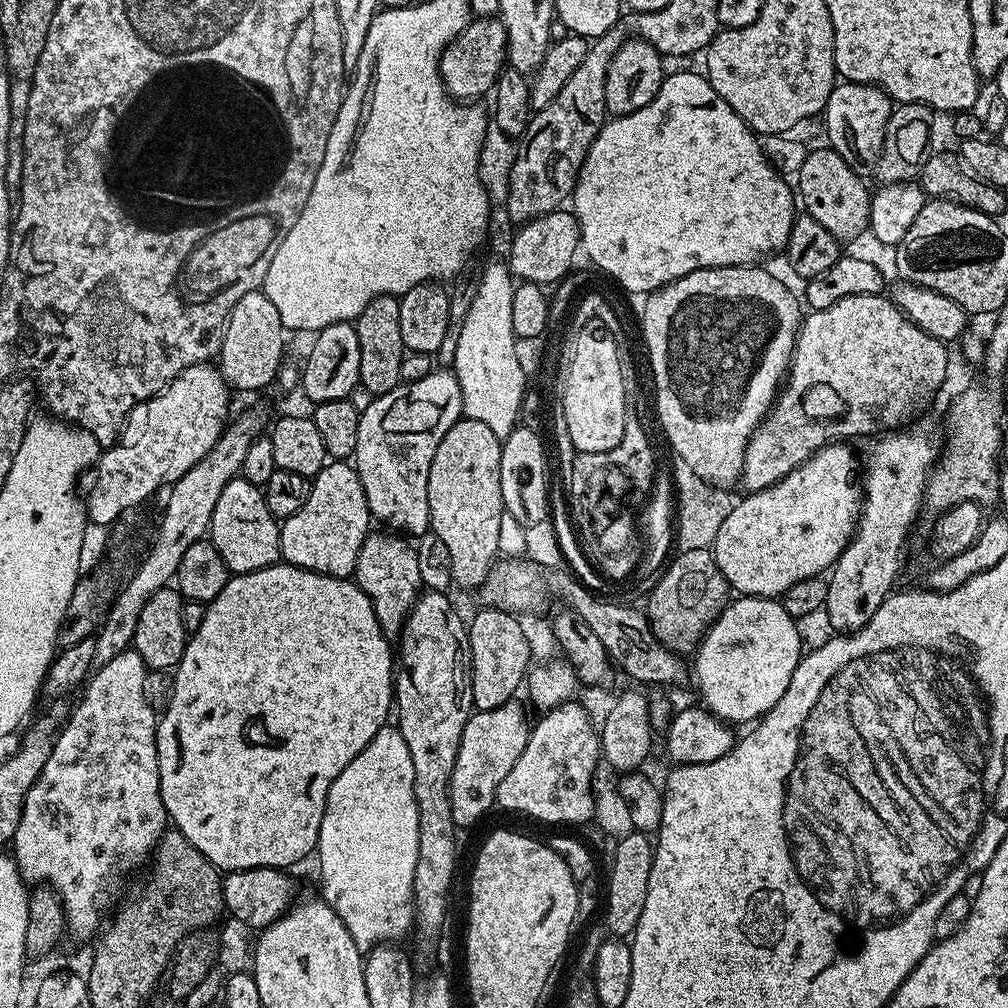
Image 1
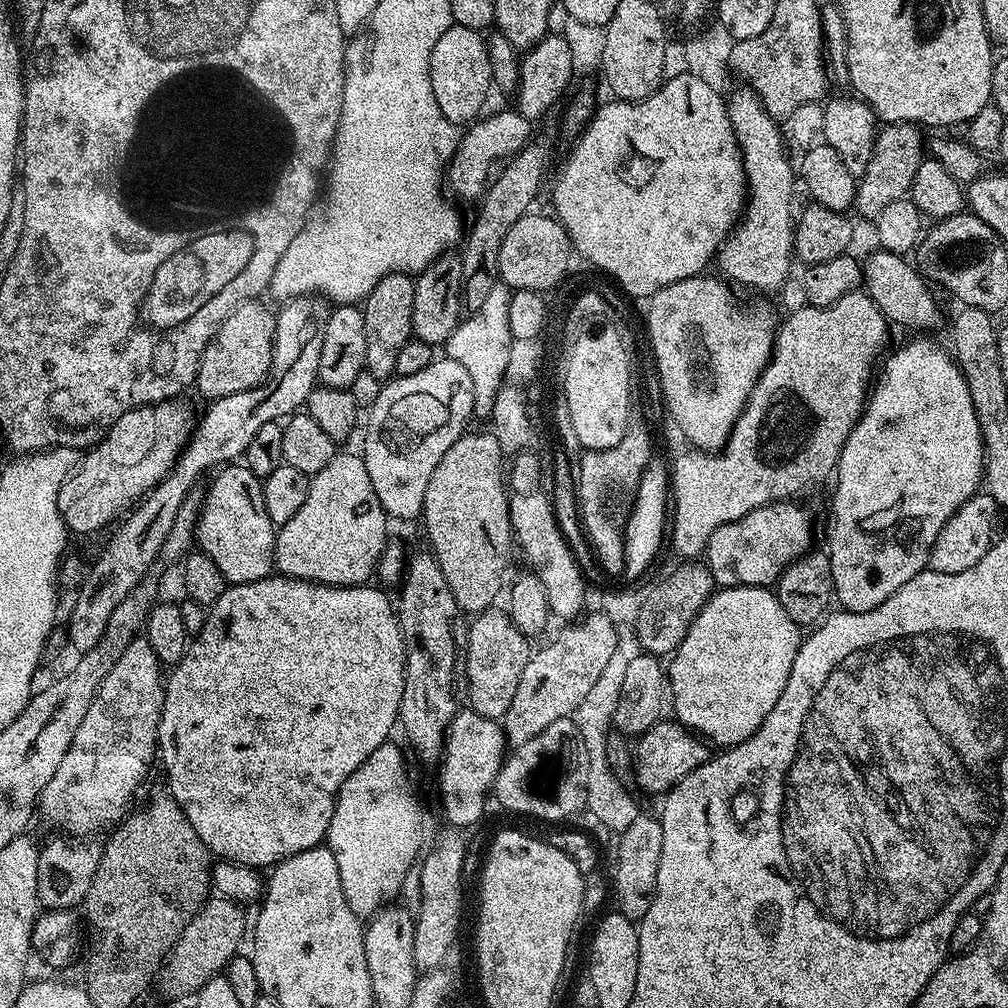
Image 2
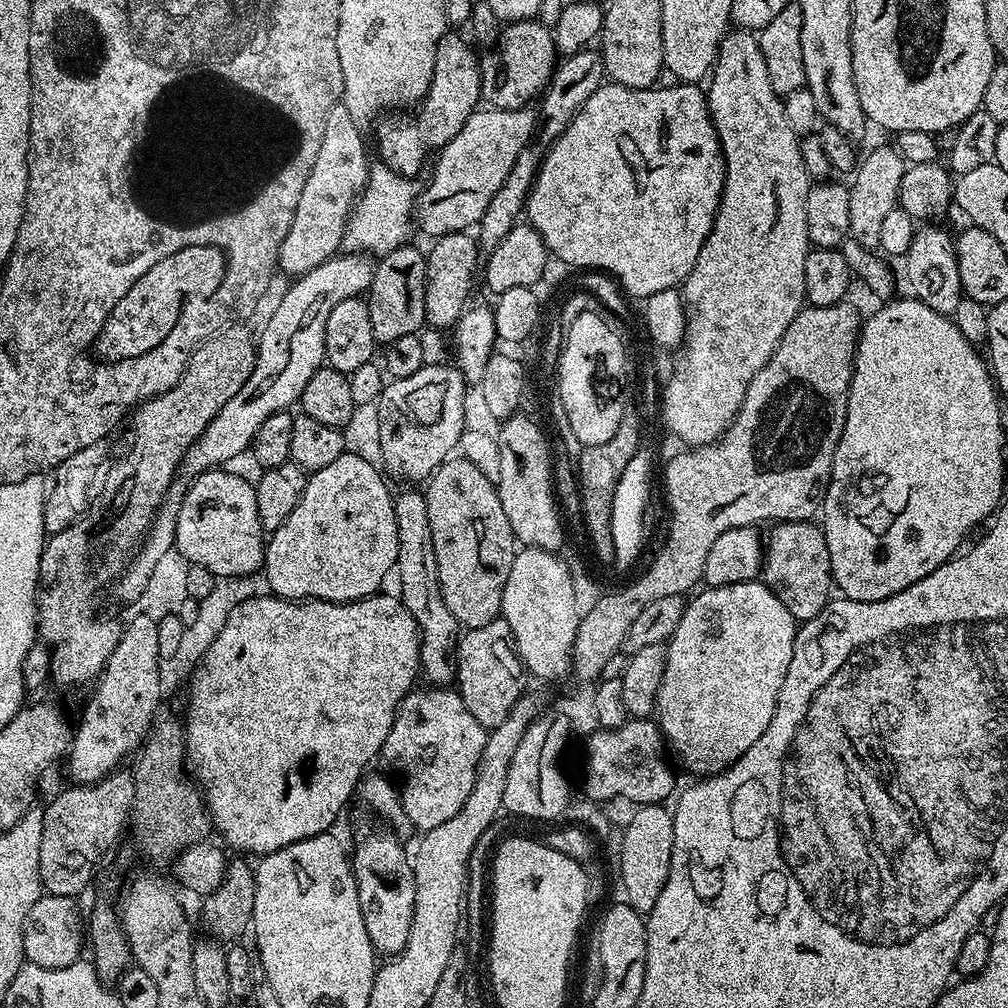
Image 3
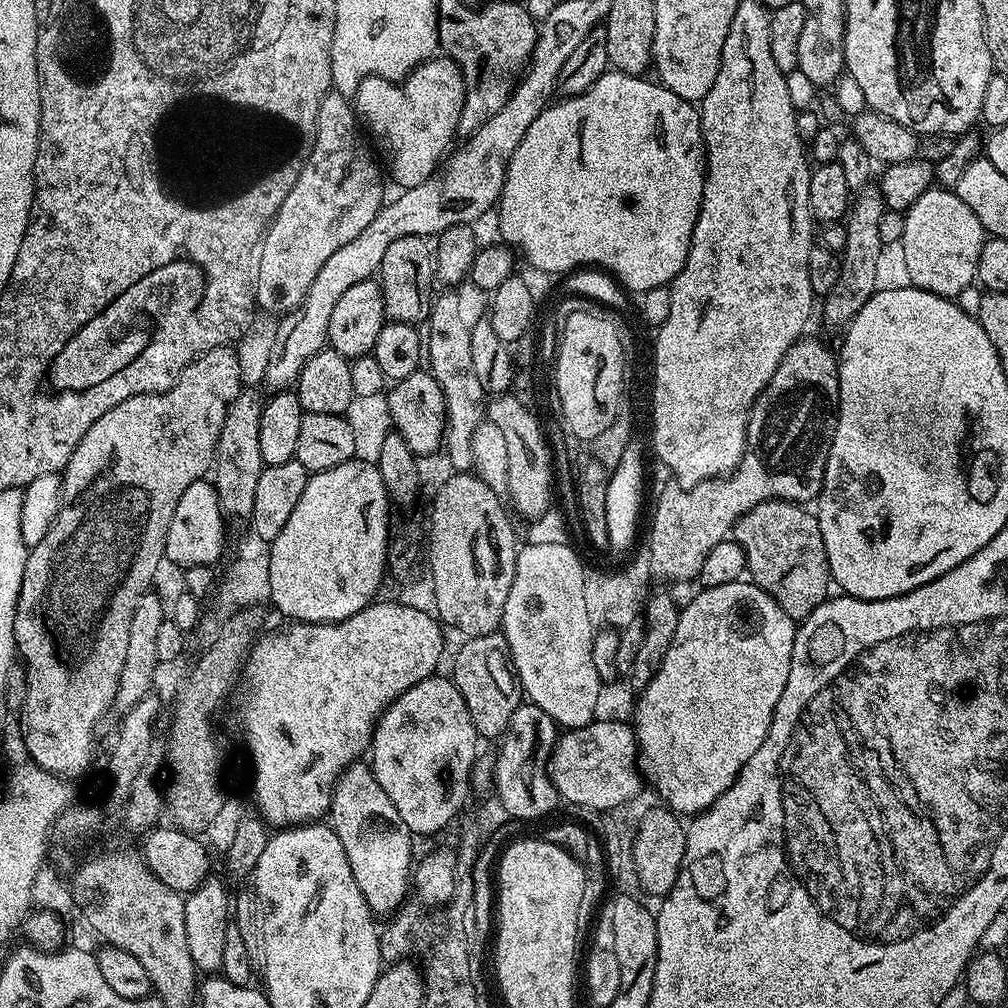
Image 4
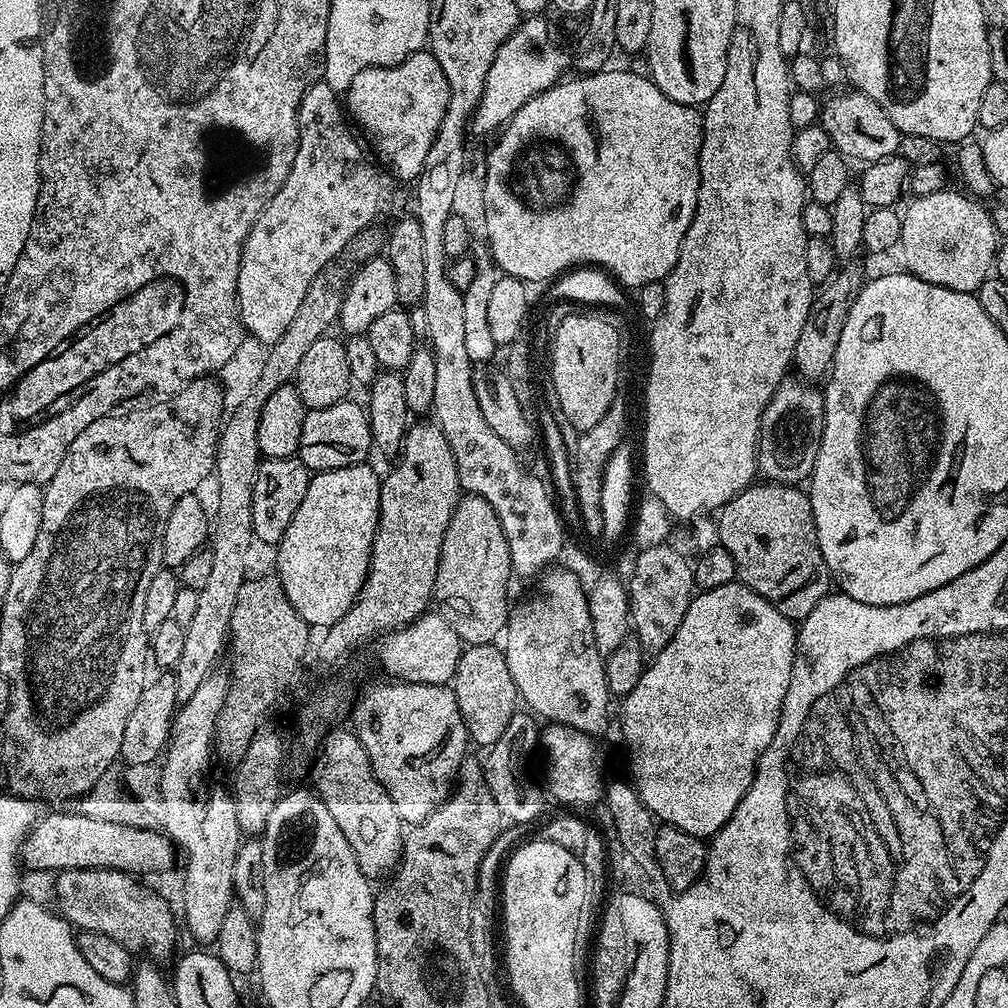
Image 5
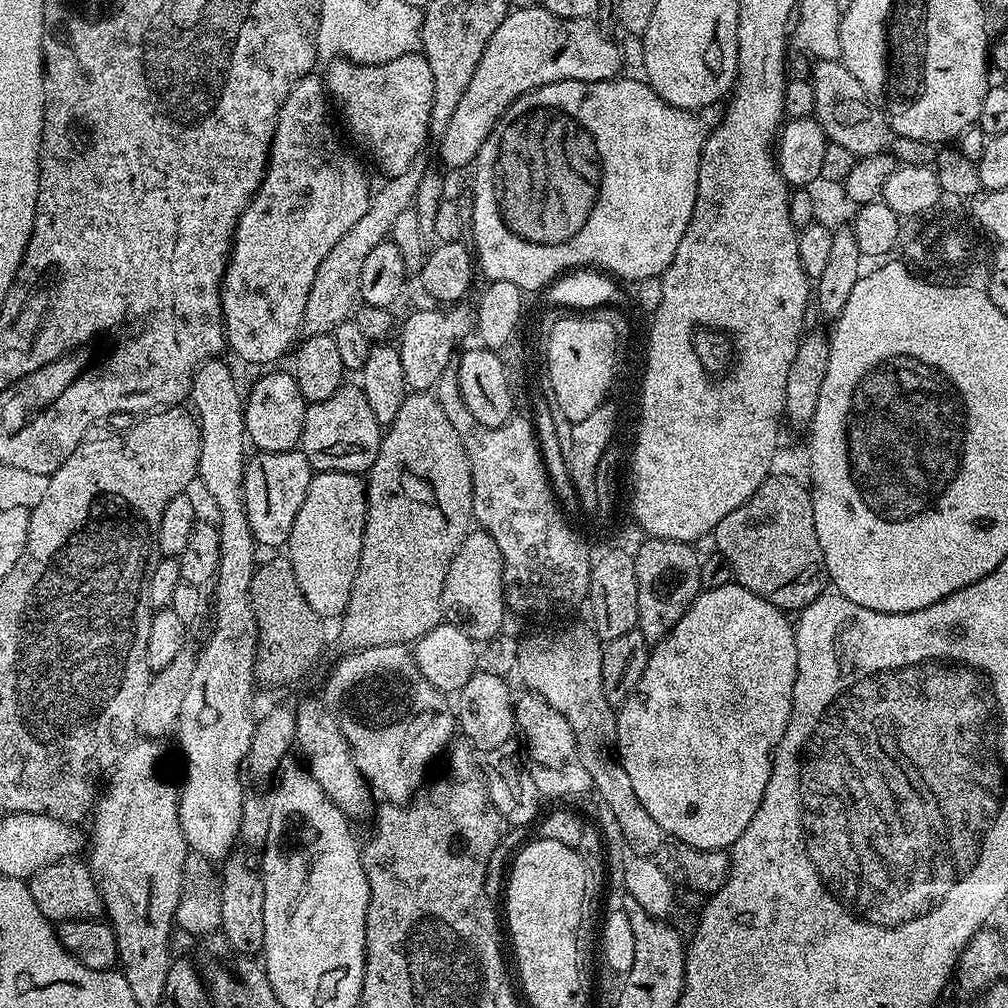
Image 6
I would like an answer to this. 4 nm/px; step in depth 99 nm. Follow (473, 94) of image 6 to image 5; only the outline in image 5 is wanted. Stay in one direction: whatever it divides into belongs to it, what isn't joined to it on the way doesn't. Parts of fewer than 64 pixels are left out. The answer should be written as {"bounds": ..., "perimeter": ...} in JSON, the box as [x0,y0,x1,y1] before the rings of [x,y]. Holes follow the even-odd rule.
{"bounds":[470,15,570,137],"perimeter":[[[538,15],[521,19],[514,34],[498,46],[498,54],[494,54],[494,62],[490,62],[490,70],[486,74],[482,98],[470,121],[471,135],[491,137],[499,133],[512,116],[530,102],[530,98],[560,83],[567,73],[564,71],[568,64],[570,68],[570,54],[568,58],[559,34],[552,29],[551,22],[544,19],[548,18]]]}

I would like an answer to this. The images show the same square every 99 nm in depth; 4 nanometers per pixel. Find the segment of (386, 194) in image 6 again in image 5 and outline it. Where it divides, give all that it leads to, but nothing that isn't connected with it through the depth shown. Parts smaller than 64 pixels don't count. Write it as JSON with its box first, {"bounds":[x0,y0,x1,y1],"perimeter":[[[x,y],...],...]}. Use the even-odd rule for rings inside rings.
{"bounds":[174,266,346,705],"perimeter":[[[329,266],[316,276],[306,292],[306,297],[298,306],[298,311],[294,314],[294,319],[287,327],[286,333],[276,344],[269,347],[263,371],[253,391],[239,407],[227,415],[225,422],[221,425],[214,466],[218,502],[210,536],[210,551],[214,561],[210,566],[209,580],[198,592],[199,598],[193,621],[184,629],[185,647],[174,669],[179,705],[188,702],[209,673],[215,669],[217,665],[215,662],[223,646],[225,649],[228,642],[229,622],[233,617],[235,599],[238,598],[238,591],[247,579],[249,546],[254,538],[254,479],[257,477],[257,466],[260,465],[262,459],[258,446],[258,422],[261,421],[262,407],[271,394],[295,377],[298,364],[302,362],[306,351],[310,350],[311,343],[316,342],[331,329],[329,328],[331,325],[333,327],[337,323],[345,287],[346,278],[336,269],[336,266]]]}

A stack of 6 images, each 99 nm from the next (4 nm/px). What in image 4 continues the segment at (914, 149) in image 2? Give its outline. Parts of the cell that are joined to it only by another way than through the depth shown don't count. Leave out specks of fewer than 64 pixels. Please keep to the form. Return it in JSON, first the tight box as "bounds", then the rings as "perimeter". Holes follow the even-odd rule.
{"bounds":[822,186,886,327],"perimeter":[[[868,186],[851,201],[845,223],[846,244],[839,253],[840,269],[838,282],[834,282],[834,290],[822,297],[824,304],[824,320],[830,327],[847,325],[853,316],[866,306],[866,302],[877,291],[876,275],[880,272],[880,255],[886,252],[882,242],[882,234],[878,234],[878,222],[882,222],[885,211],[884,199],[879,187]]]}

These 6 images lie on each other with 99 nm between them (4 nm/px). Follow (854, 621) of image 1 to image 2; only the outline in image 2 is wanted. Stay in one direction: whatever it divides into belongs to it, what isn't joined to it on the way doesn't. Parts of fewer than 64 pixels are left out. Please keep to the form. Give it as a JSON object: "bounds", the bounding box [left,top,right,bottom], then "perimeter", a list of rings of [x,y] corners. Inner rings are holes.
{"bounds":[826,335,985,612],"perimeter":[[[927,335],[913,336],[916,336],[913,340],[906,341],[901,348],[894,349],[892,353],[889,351],[883,357],[868,393],[864,412],[860,416],[860,421],[854,426],[854,430],[850,430],[850,438],[846,438],[840,460],[836,464],[834,473],[836,489],[832,492],[832,509],[828,512],[826,551],[830,558],[830,570],[832,571],[832,591],[838,604],[840,600],[839,607],[845,612],[869,612],[882,606],[882,602],[886,602],[886,598],[890,598],[898,589],[906,586],[910,578],[925,571],[929,567],[928,559],[931,556],[931,548],[939,532],[946,526],[947,520],[959,510],[963,503],[979,493],[985,483],[983,436],[979,430],[978,418],[975,417],[974,403],[971,401],[967,382],[964,381],[964,376],[955,359],[947,351],[944,353],[934,341],[927,340],[924,337]]]}

